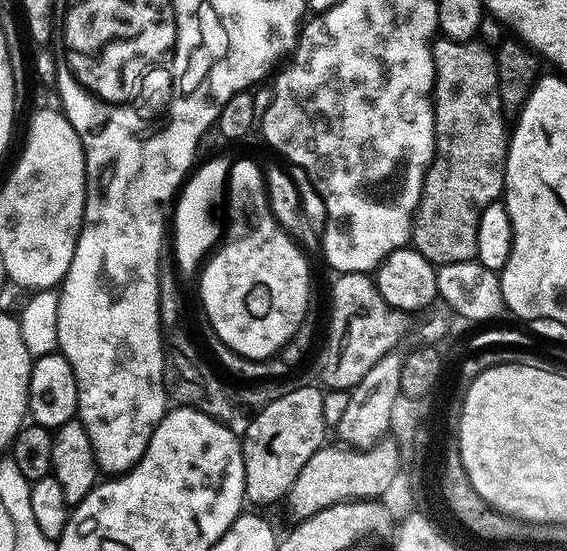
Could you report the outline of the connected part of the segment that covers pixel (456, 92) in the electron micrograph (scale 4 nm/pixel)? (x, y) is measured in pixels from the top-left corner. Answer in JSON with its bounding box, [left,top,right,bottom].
[411,39,510,267]

